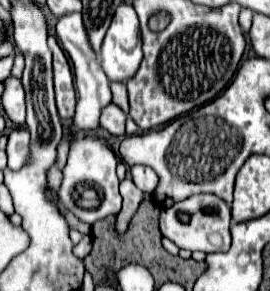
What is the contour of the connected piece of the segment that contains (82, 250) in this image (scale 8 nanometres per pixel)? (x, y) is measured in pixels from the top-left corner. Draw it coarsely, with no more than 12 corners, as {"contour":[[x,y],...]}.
{"contour":[[83,236],[74,254],[83,260],[92,250],[91,236]]}

